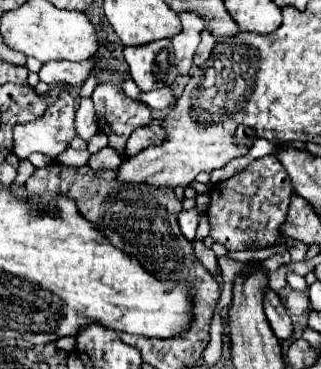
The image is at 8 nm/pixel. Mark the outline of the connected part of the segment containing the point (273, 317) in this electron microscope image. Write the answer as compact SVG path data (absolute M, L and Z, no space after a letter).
M268 289L264 295L264 313L266 313L268 323L270 323L270 327L278 339L288 339L292 335L290 315L288 315L280 295L272 289Z

